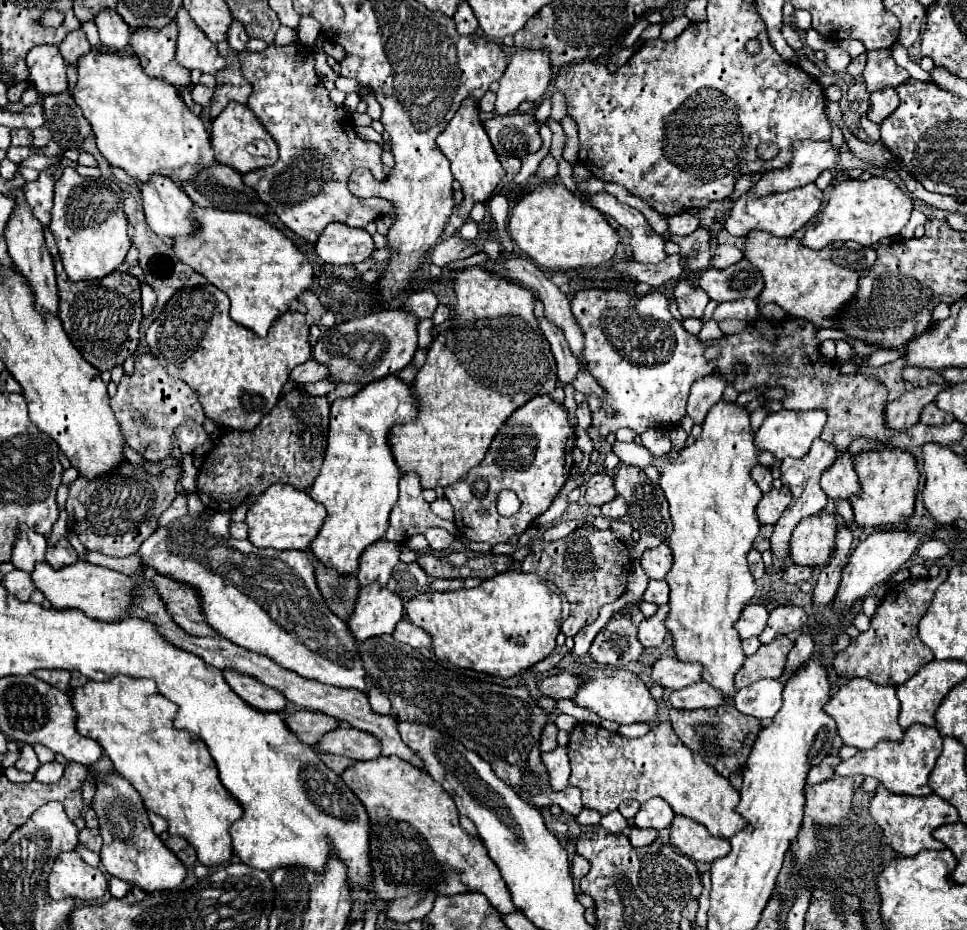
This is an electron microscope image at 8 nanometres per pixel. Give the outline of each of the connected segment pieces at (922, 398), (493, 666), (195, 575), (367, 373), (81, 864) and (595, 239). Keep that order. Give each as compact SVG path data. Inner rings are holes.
M932 385L932 387L916 387L914 391L904 393L896 401L890 401L884 409L884 421L886 427L892 431L908 431L912 425L920 421L920 413L924 405L932 403L944 387Z
M506 571L482 581L474 589L458 589L452 593L420 593L406 603L406 615L414 625L420 625L432 637L432 649L438 659L508 679L518 671L530 669L534 663L542 661L554 651L560 625L564 619L568 619L568 601L554 593L538 575Z
M214 513L208 521L186 515L178 521L172 521L168 527L156 529L154 535L150 535L140 545L138 553L146 567L152 567L158 573L174 577L178 581L190 583L200 593L208 625L212 625L224 639L260 655L268 655L270 659L280 663L280 667L290 669L306 679L364 691L366 675L356 651L356 641L346 623L340 621L324 605L324 599L316 587L310 555L306 551L276 551L272 547L256 547L250 541L236 541L230 537L228 525L230 513Z
M384 309L378 313L368 313L358 319L344 321L326 329L318 343L312 349L312 357L328 367L328 379L334 383L352 381L366 385L370 381L382 379L392 373L400 373L406 367L414 351L418 349L418 331L416 317L400 311L400 309Z
M76 851L60 853L48 877L48 893L52 899L74 897L82 901L104 895L108 881L98 867L88 865Z
M560 181L544 183L532 189L518 201L508 221L508 235L512 241L542 269L570 271L580 267L598 267L615 255L618 241L610 231L606 217L584 203L574 191Z

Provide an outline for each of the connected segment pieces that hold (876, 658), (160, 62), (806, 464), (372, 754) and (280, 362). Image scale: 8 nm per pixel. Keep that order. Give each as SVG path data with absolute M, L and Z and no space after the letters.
M946 575L934 579L932 577L910 579L894 585L880 603L876 615L872 617L870 629L866 633L860 633L856 639L852 639L850 645L836 655L834 659L836 673L840 677L850 677L850 679L864 677L878 685L892 685L892 687L898 687L906 683L910 677L914 677L926 663L934 659L932 651L924 647L924 643L920 643L918 621L928 611L930 601L944 579Z
M174 21L162 29L138 27L132 31L130 45L148 75L162 77L174 87L188 87L190 71L180 67L174 59L176 35L178 31Z
M816 439L808 451L808 455L804 455L802 459L792 459L792 457L786 457L782 461L782 483L788 485L788 489L792 491L792 503L786 507L786 511L780 515L778 523L774 525L774 533L772 533L772 539L770 539L770 551L780 559L780 561L790 561L790 537L794 533L794 529L798 527L798 523L804 519L804 517L810 517L814 513L820 513L826 503L828 503L828 497L824 495L822 487L820 487L820 477L826 469L830 469L834 465L838 457L838 451L832 443L826 443L822 439Z
M338 727L320 739L320 745L316 745L318 751L328 751L334 755L344 755L354 761L370 761L382 755L380 739L354 729L354 727Z
M212 283L198 285L198 287L186 287L180 289L160 311L156 321L146 331L146 341L160 365L168 369L168 375L174 379L182 379L192 387L192 391L198 393L200 405L208 419L222 427L248 431L260 423L260 419L276 405L282 385L288 381L290 371L296 365L302 365L310 359L310 343L308 343L308 325L306 317L296 311L284 313L284 317L276 319L276 323L270 327L268 335L260 339L250 329L244 329L232 317L228 315L228 297L214 287Z

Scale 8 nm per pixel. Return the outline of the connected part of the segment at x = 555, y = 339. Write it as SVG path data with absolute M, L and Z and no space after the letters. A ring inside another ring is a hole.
M540 319L540 321L538 321L538 327L542 329L542 333L544 333L544 337L548 339L550 347L552 347L552 353L554 353L554 357L556 357L560 383L570 385L570 383L574 381L574 377L578 375L580 365L578 365L578 359L572 355L568 343L566 343L566 339L564 339L564 333L562 333L558 327L552 327L552 323L548 323L546 319Z

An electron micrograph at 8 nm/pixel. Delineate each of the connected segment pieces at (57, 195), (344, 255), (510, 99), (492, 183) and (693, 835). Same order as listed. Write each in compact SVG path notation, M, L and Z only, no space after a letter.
M74 167L64 169L62 177L56 181L56 187L54 187L54 207L52 207L50 229L58 243L58 251L60 251L68 279L72 281L102 279L108 273L116 271L124 263L124 257L132 245L128 239L126 227L128 227L128 219L122 211L122 189L114 179L104 179L104 181L88 179L78 175Z
M330 223L314 245L316 253L330 265L356 265L370 257L374 241L366 229Z
M522 49L512 55L496 93L496 113L508 115L522 101L538 101L552 81L552 63L546 49Z
M466 97L462 101L460 109L450 119L446 129L436 137L436 143L442 149L442 153L450 159L454 179L460 181L462 193L464 193L462 205L454 209L454 215L448 219L448 223L446 223L444 231L442 231L442 239L444 239L444 237L452 237L466 223L466 219L470 215L470 209L472 209L472 205L476 201L486 201L492 195L492 191L496 189L498 181L504 177L504 169L502 169L502 165L498 161L496 151L492 149L488 133L484 131L484 125L480 121L480 109L476 107L476 101L472 97Z
M676 815L670 827L670 845L692 861L712 863L730 851L728 839L718 839L708 833L708 829L688 817Z

